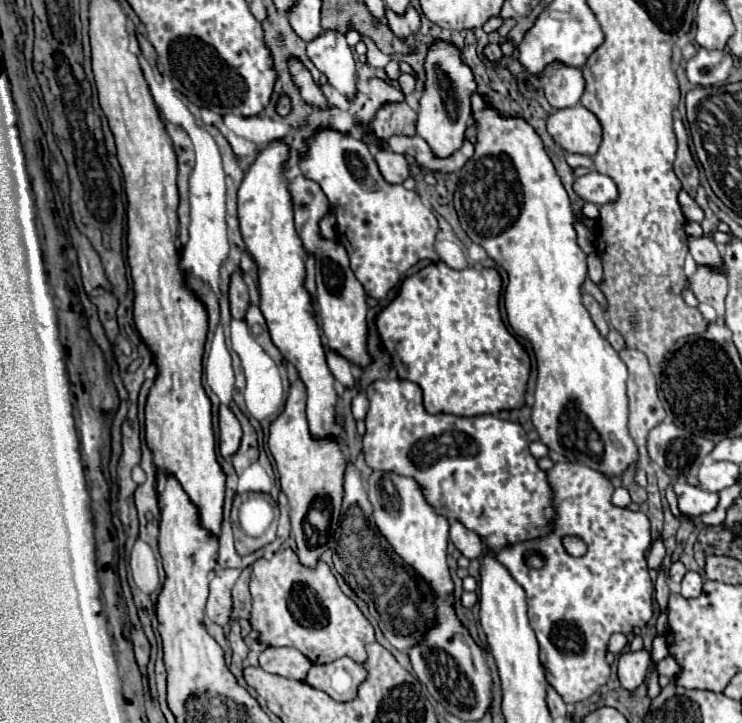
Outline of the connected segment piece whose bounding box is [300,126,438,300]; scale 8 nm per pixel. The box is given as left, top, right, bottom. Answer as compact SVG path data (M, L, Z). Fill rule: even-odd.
M318 126L310 138L304 138L304 144L306 152L300 154L300 170L306 178L318 182L328 196L336 216L338 240L346 246L352 272L364 286L368 298L386 298L404 272L418 260L438 260L434 252L438 232L436 216L422 204L414 190L384 180L362 140L350 132Z

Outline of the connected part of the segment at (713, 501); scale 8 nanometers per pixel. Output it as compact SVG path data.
M676 482L674 492L678 496L678 506L684 516L702 516L706 512L712 512L718 504L718 494L710 494L686 482Z

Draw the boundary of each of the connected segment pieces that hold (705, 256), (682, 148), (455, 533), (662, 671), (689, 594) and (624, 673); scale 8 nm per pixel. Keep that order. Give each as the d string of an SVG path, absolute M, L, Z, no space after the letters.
M702 234L698 238L688 236L688 248L690 248L690 254L696 260L696 264L722 266L722 256L718 252L716 242L710 236L706 236L706 234Z
M680 118L674 120L674 132L678 138L678 152L676 152L676 162L674 162L674 172L678 180L682 182L682 188L694 198L696 188L698 188L698 168L692 158L690 146L688 146L688 134Z
M460 522L450 524L450 540L470 560L478 558L482 554L482 550L484 550L484 544L482 544L480 536L476 532L466 530Z
M666 656L664 660L660 660L660 662L658 662L656 669L659 675L673 678L674 674L678 672L678 664L676 664L670 656Z
M686 572L684 580L682 580L682 590L680 594L684 598L698 598L700 592L702 592L702 586L704 586L704 580L698 572Z
M646 650L624 652L618 660L618 680L622 688L634 692L646 680L648 666L650 666L650 654Z

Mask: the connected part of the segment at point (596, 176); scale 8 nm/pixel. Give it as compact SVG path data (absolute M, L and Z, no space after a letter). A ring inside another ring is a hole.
M590 172L582 178L576 178L574 192L584 200L594 200L594 194L588 194L588 192L614 192L614 200L618 198L618 190L616 190L614 180L600 174L600 172Z

